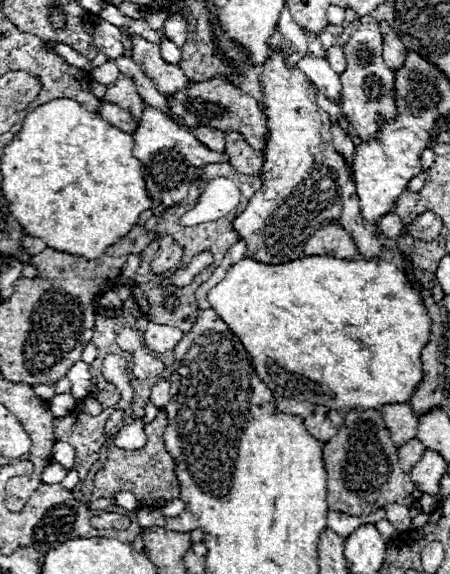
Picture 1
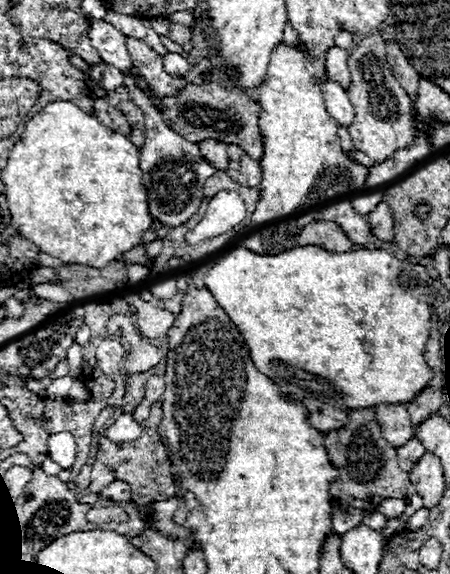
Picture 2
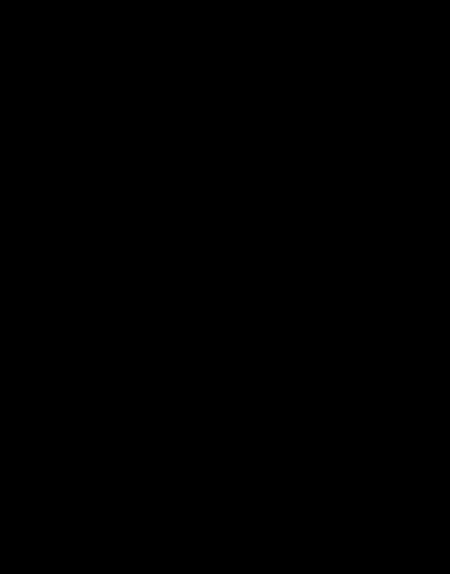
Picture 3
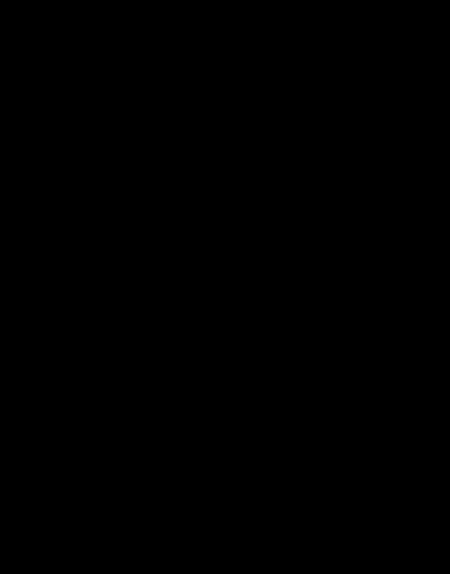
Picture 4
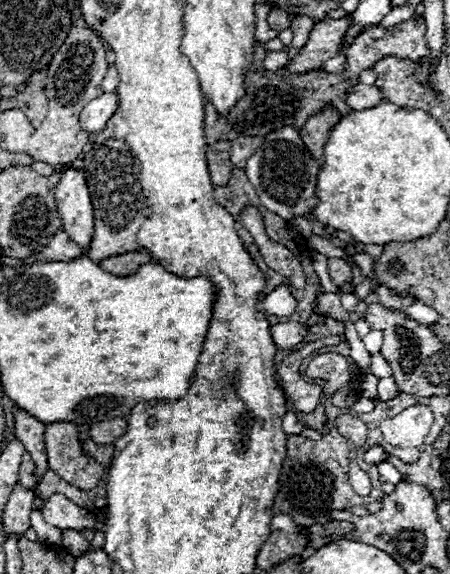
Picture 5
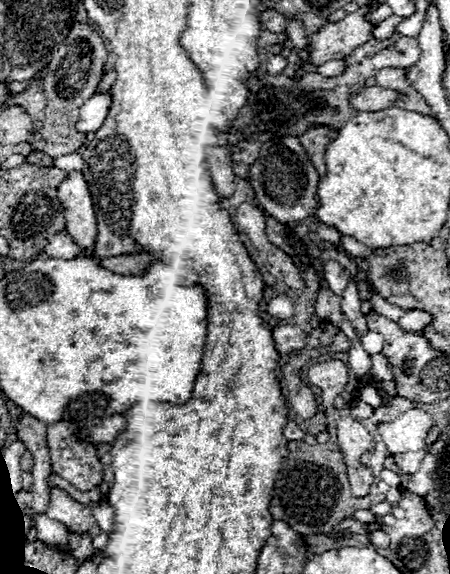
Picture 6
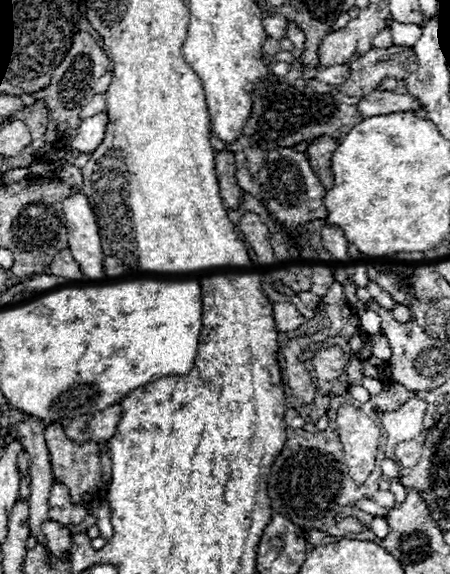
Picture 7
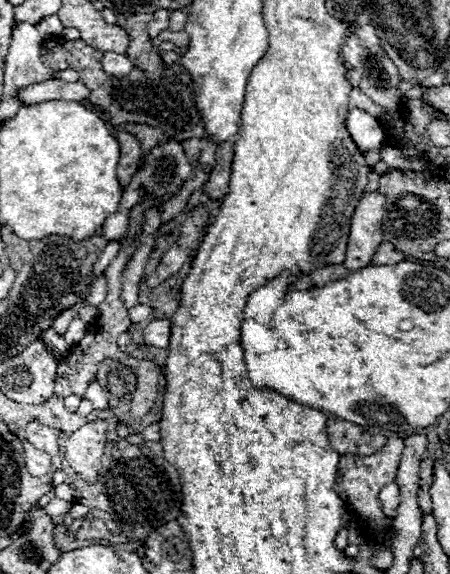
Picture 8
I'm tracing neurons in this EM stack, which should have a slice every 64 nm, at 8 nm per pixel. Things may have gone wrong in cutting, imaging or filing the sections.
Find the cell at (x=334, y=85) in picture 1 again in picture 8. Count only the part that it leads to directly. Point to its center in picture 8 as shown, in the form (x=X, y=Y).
(x=368, y=134)

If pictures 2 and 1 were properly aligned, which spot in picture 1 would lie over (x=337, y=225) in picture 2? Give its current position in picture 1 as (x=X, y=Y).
(x=343, y=238)

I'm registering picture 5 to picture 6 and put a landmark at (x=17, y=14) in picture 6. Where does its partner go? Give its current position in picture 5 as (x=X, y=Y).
(x=16, y=18)

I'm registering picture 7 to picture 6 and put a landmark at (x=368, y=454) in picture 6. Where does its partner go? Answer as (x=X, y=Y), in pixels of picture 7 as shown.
(x=367, y=441)

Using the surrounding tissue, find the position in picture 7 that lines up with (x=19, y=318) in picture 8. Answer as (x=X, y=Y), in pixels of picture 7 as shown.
(x=427, y=304)

